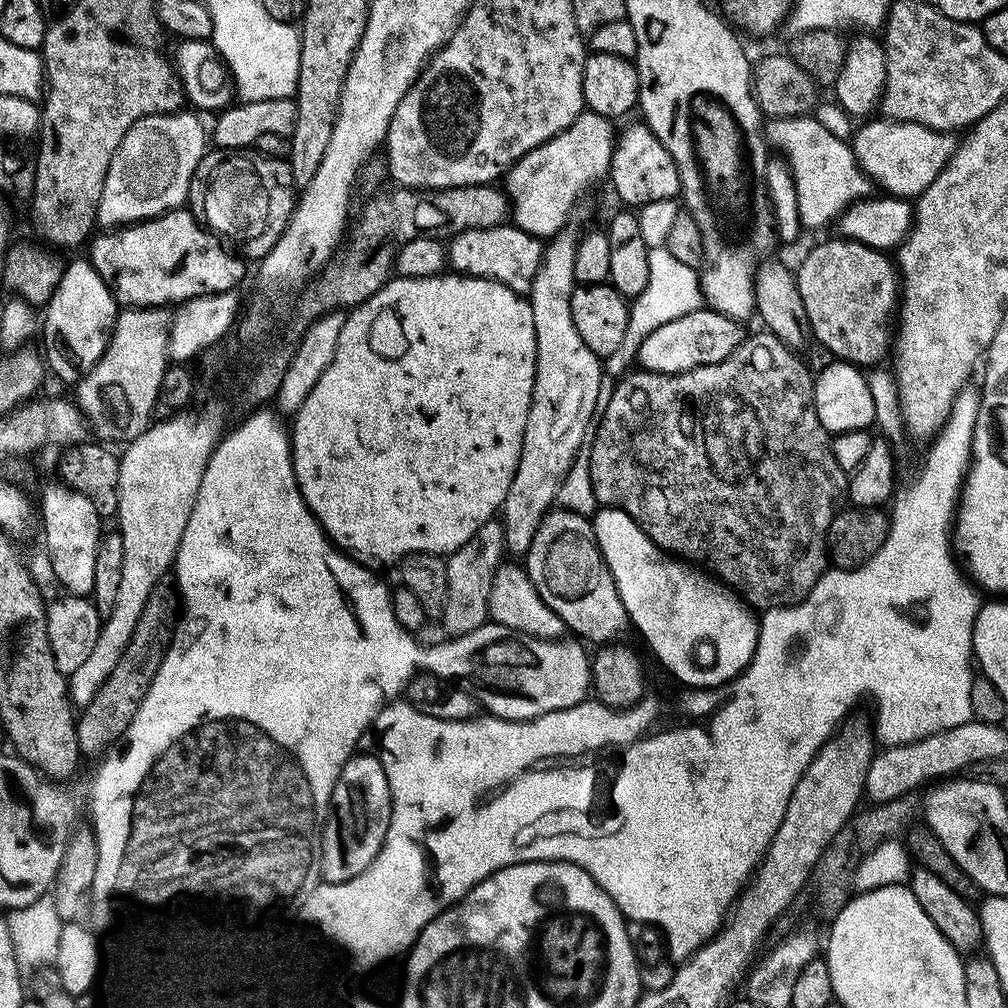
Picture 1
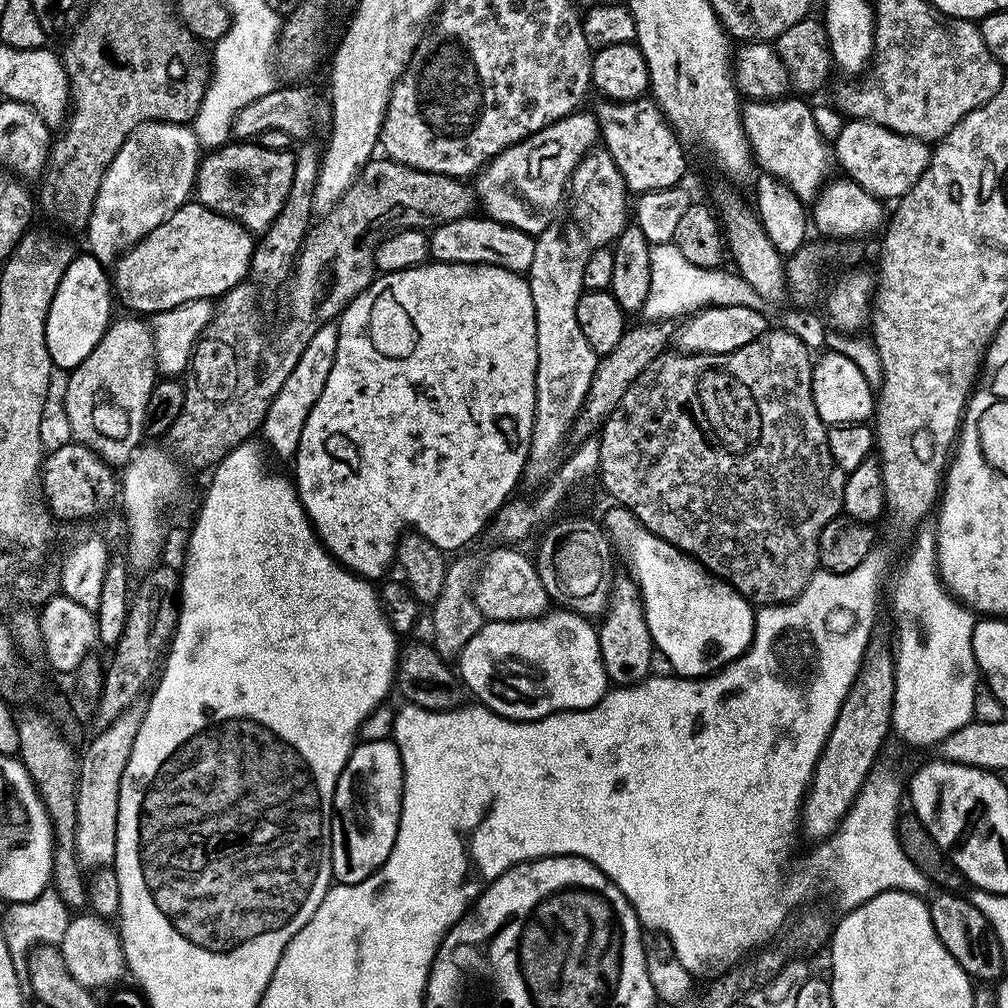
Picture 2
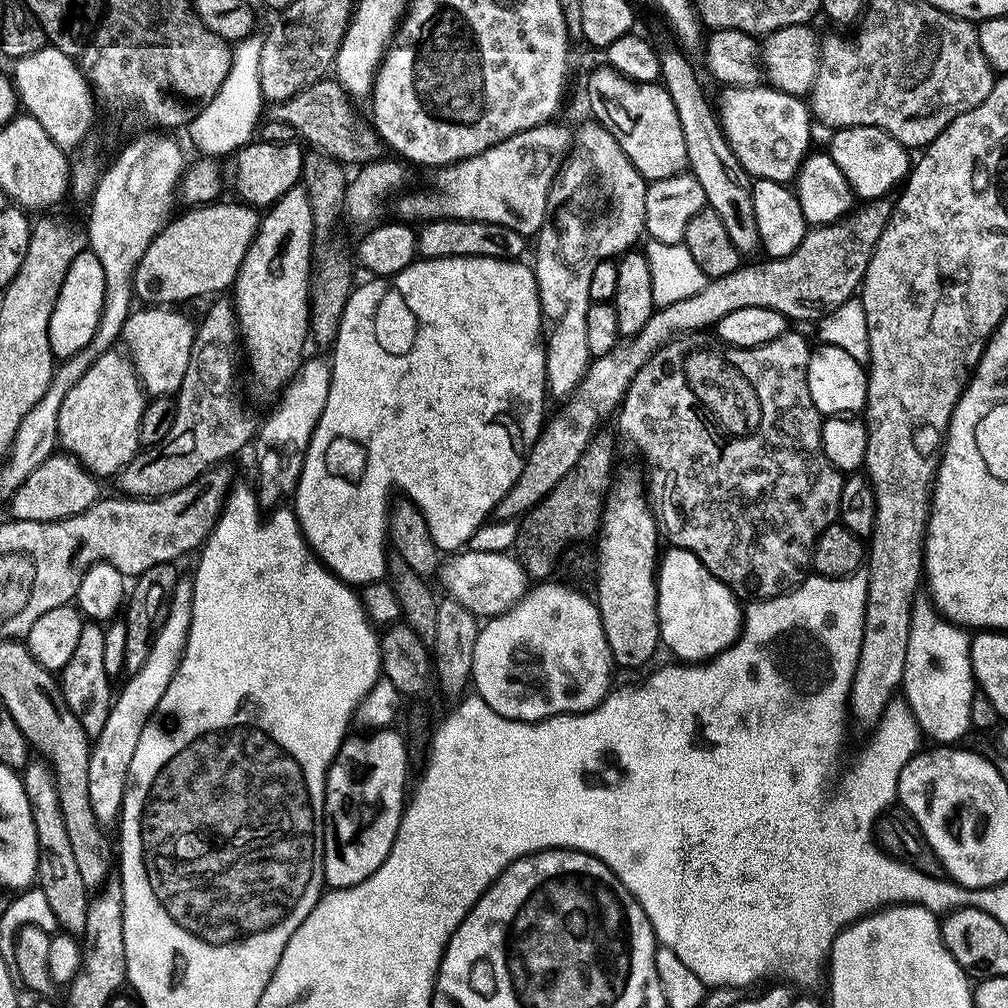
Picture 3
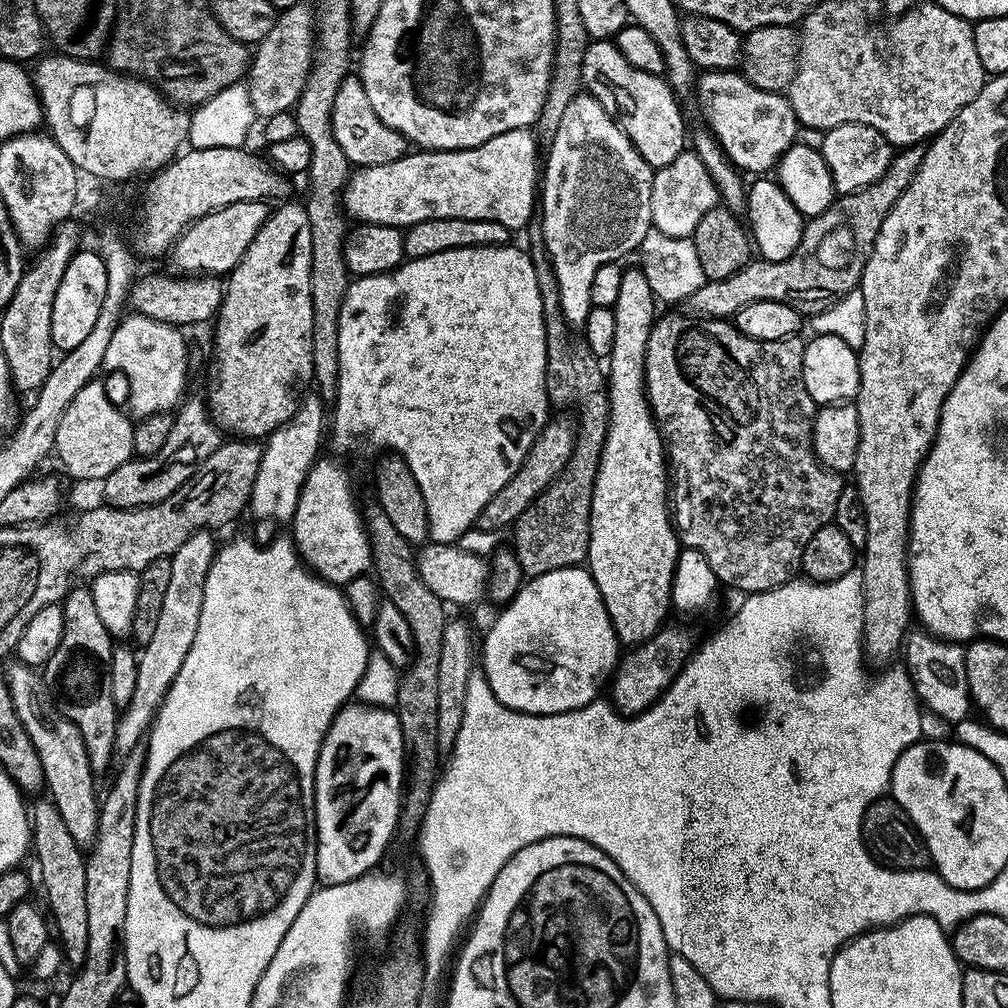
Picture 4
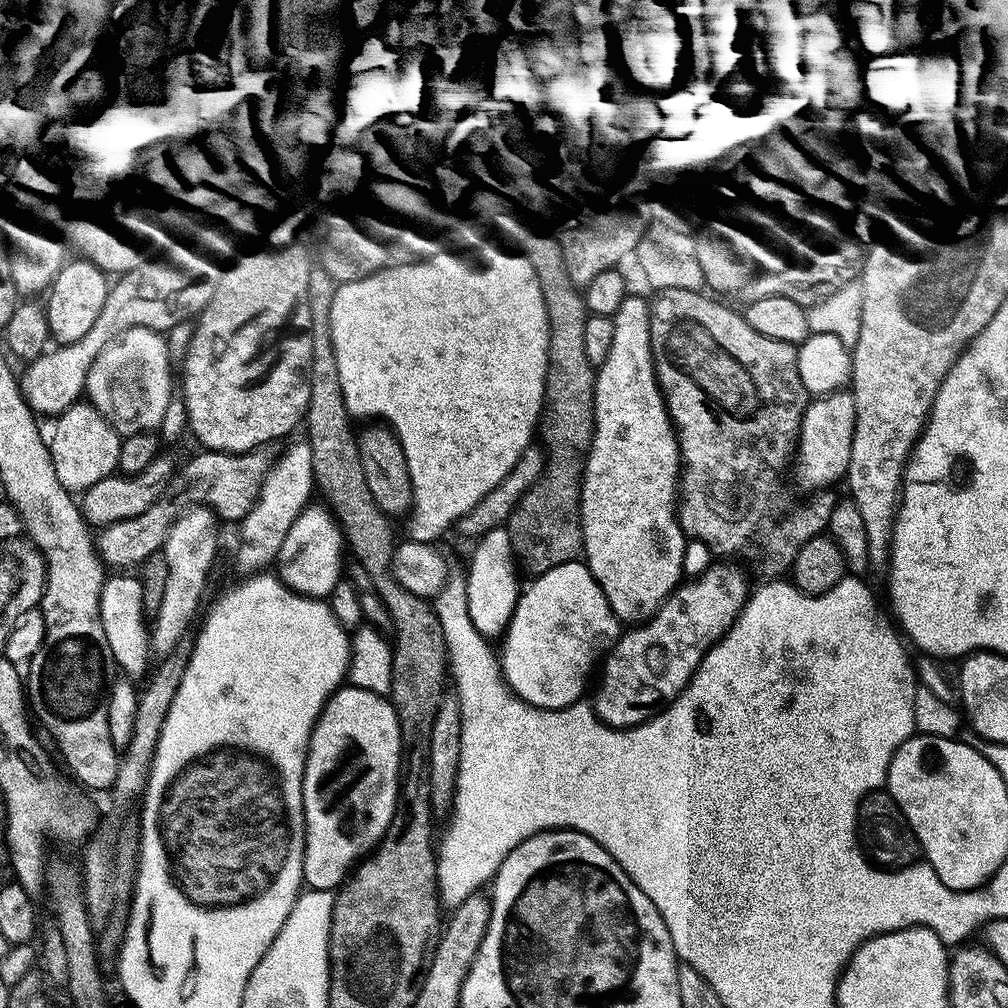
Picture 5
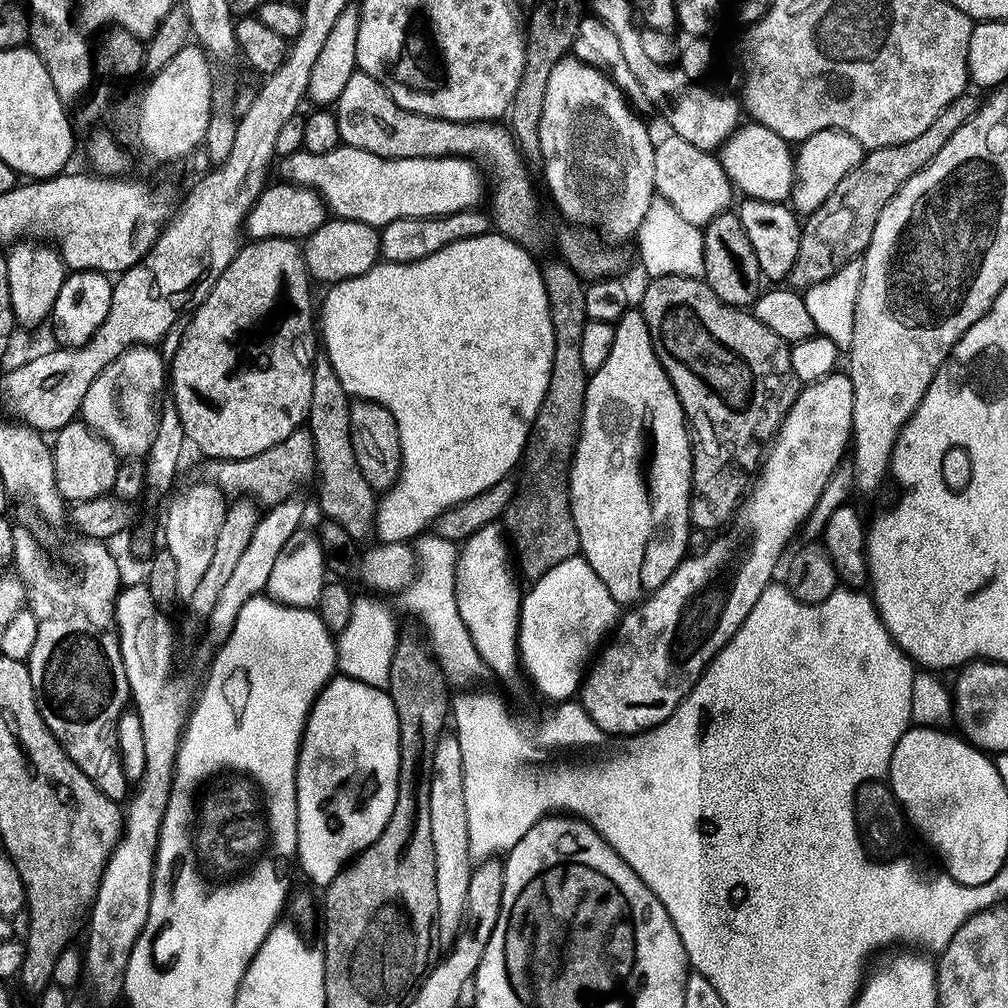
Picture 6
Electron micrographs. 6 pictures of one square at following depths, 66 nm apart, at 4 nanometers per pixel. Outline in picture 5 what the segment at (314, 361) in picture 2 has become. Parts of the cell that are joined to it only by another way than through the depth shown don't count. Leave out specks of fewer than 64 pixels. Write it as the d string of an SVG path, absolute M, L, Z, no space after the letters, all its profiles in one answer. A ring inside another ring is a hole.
M300 438L293 444L283 445L284 453L271 461L266 478L262 482L260 499L256 505L239 521L240 549L236 552L236 560L248 570L260 570L263 564L270 565L277 559L289 533L290 526L305 507L310 504L314 496L314 481L312 479L312 451L307 439Z

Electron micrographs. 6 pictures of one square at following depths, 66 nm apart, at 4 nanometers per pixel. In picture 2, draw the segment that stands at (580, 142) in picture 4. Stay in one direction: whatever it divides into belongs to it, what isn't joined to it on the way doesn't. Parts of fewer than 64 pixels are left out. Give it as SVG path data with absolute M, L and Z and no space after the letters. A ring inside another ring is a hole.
M603 146L597 147L578 162L574 174L568 180L568 191L564 194L558 215L548 223L546 230L542 230L536 237L534 262L530 262L530 270L526 273L530 294L534 298L538 350L535 370L535 418L532 423L528 460L525 464L526 482L528 480L541 483L558 468L564 440L567 441L572 424L584 407L599 356L591 350L582 330L578 330L578 298L581 292L585 291L582 270L586 270L586 262L590 262L590 254L594 254L594 250L599 248L609 247L616 241L618 234L622 234L622 230L629 222L630 193L626 182L608 149Z

